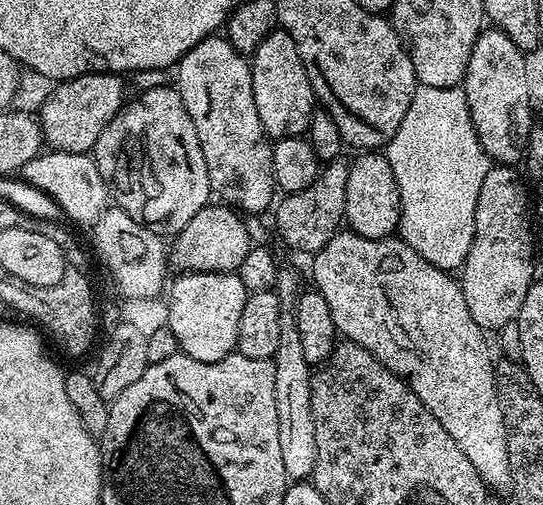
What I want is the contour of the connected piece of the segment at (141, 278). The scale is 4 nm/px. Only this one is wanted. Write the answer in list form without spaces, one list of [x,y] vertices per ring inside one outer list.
[[[106,207],[97,220],[91,225],[93,230],[93,245],[97,248],[97,253],[101,256],[103,264],[109,268],[111,276],[117,280],[117,285],[122,289],[126,298],[146,297],[160,298],[163,290],[167,285],[167,277],[165,281],[165,261],[167,265],[167,245],[163,240],[160,232],[154,231],[148,225],[140,225],[135,223],[135,219],[131,219],[131,215],[127,215],[127,211],[116,207]]]

